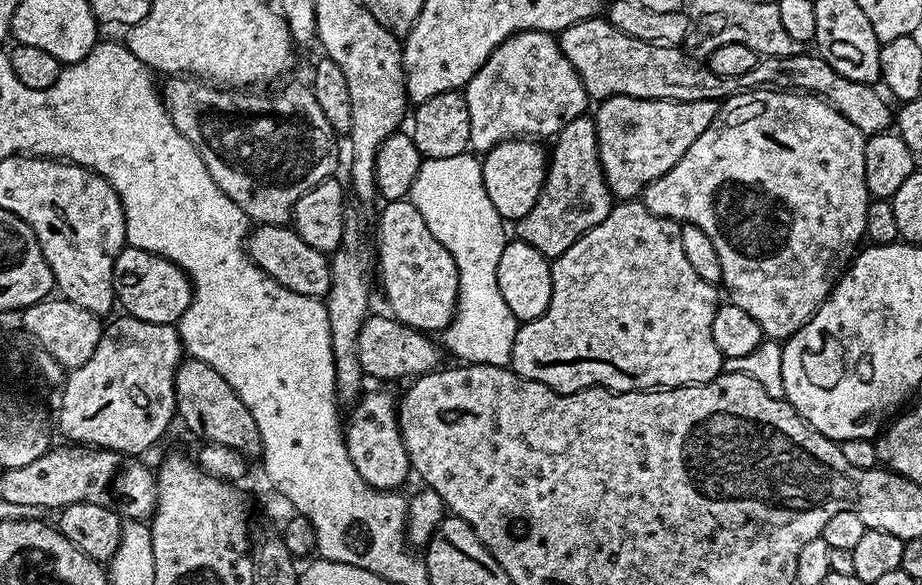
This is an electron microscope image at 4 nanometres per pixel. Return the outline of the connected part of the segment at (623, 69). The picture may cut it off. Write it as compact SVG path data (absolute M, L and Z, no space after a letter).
M606 18L583 20L574 26L564 28L558 33L560 50L570 60L570 66L582 80L582 86L593 101L608 100L611 96L629 96L643 100L673 100L674 102L723 102L729 96L736 96L739 92L750 92L753 88L774 88L777 90L791 90L793 92L807 92L815 94L825 100L838 114L842 114L864 137L876 136L880 132L889 131L894 124L894 108L883 95L879 96L871 84L854 82L850 78L842 78L838 70L834 70L818 54L808 50L798 50L792 56L765 56L757 59L754 70L746 70L746 74L738 74L738 78L722 78L714 74L706 66L696 60L691 60L680 46L655 44L646 42L642 38L630 38L630 34L622 34Z

